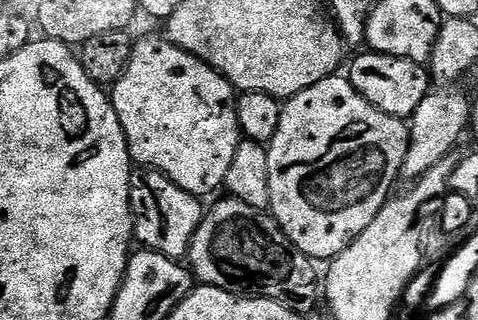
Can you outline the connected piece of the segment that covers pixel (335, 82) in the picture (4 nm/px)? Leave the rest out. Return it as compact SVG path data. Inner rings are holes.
M339 73L330 75L327 79L317 81L317 85L309 85L309 89L305 89L294 95L293 98L286 100L282 104L281 125L277 125L277 133L270 143L266 144L269 153L270 214L279 222L283 236L297 249L301 249L301 253L305 253L312 261L320 261L319 259L330 261L336 255L340 255L366 229L369 221L373 221L373 217L377 217L379 210L387 204L387 200L396 190L395 178L397 180L400 178L405 153L409 149L410 126L404 120L393 117L389 113L381 113L381 109L369 105L369 101L365 101L365 97L361 97L361 93L357 93L357 89L353 89L350 78L343 76L342 79L341 76L342 74Z

